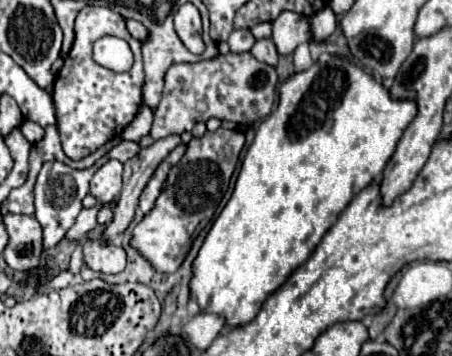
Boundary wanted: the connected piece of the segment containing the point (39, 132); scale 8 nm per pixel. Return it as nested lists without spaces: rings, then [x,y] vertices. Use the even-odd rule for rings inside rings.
[[[23,120],[23,124],[21,124],[19,128],[21,128],[23,136],[25,136],[25,138],[27,138],[31,144],[35,144],[37,140],[41,140],[41,136],[45,134],[45,130],[43,130],[39,124],[31,122],[31,120]]]

